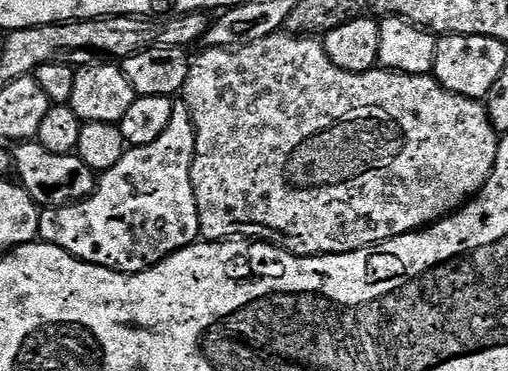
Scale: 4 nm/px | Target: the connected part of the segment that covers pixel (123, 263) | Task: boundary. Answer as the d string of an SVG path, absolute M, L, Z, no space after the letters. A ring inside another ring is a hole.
M174 101L172 119L156 143L127 148L125 155L107 173L97 178L94 193L75 205L42 209L38 215L38 237L84 263L108 267L117 273L142 273L168 255L199 240L198 208L190 172L196 151L196 131L185 101Z

